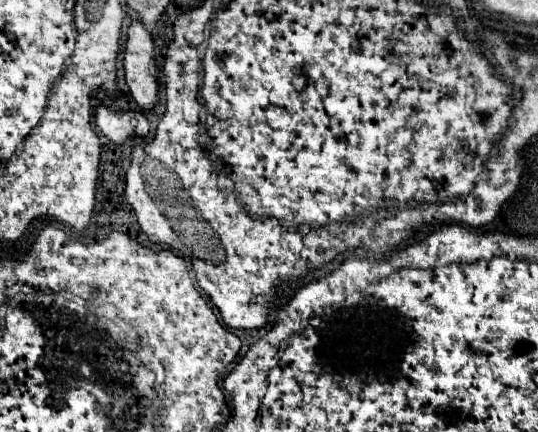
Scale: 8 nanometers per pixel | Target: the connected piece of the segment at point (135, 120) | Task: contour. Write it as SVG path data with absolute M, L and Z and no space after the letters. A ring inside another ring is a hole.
M105 105L97 107L97 127L115 145L123 145L133 137L143 139L149 135L149 119L145 113L115 111Z

